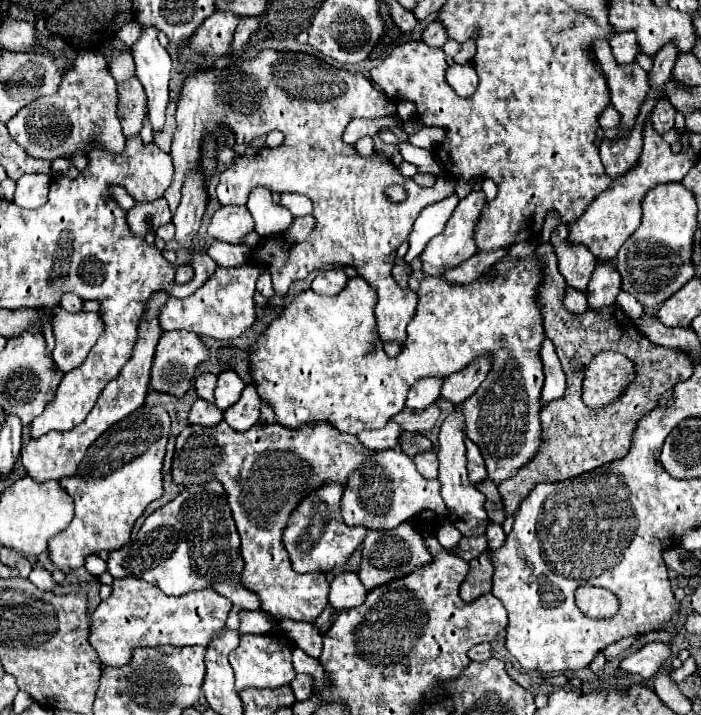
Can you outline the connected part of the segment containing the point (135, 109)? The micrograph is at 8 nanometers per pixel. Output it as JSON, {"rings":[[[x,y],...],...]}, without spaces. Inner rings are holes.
{"rings":[[[137,77],[129,79],[123,85],[117,85],[119,89],[119,121],[123,125],[125,137],[139,137],[143,129],[143,121],[147,115],[147,97],[143,93],[143,87]]]}

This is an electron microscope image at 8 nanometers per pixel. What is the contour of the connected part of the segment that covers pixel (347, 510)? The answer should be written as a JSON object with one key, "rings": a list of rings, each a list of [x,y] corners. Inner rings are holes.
{"rings":[[[399,449],[379,451],[373,461],[365,467],[365,471],[355,471],[345,485],[345,493],[341,499],[341,515],[347,525],[363,525],[367,529],[393,529],[413,517],[419,511],[433,511],[441,519],[449,517],[449,509],[439,493],[441,483],[437,479],[427,481],[415,469],[415,463]]]}

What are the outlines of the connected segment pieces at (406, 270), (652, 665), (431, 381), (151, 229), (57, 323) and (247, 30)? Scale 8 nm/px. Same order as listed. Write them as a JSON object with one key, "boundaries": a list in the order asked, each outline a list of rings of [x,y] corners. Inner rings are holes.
{"boundaries":[[[[399,261],[395,267],[393,267],[393,277],[395,277],[395,281],[401,285],[401,287],[407,287],[409,285],[409,277],[411,277],[411,267],[409,265],[405,265],[403,261]]],[[[647,643],[643,649],[627,655],[623,661],[621,661],[621,669],[627,671],[627,673],[635,673],[635,675],[643,675],[645,679],[653,677],[661,663],[671,655],[671,649],[667,643]]],[[[423,377],[423,379],[419,379],[409,389],[407,407],[411,407],[411,409],[425,409],[427,405],[431,405],[439,397],[441,385],[443,385],[443,379],[439,379],[439,377],[429,377],[429,379]]],[[[163,197],[155,201],[135,201],[135,205],[127,211],[129,229],[137,237],[145,237],[147,233],[157,233],[157,229],[167,225],[169,221],[171,213]]],[[[59,307],[51,323],[57,339],[53,361],[63,373],[79,367],[85,361],[79,359],[79,355],[85,357],[95,345],[97,337],[103,335],[101,313],[67,313]]],[[[243,17],[243,19],[239,21],[239,25],[237,25],[237,29],[235,29],[233,47],[235,47],[235,49],[241,49],[241,47],[243,47],[243,43],[247,43],[247,41],[249,41],[249,37],[257,33],[259,23],[261,23],[261,19],[259,19],[259,17]]]]}

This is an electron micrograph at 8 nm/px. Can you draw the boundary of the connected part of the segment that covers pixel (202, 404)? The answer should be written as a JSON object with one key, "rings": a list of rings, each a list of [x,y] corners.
{"rings":[[[197,399],[189,411],[189,423],[197,425],[217,425],[223,419],[223,413],[209,401]]]}

